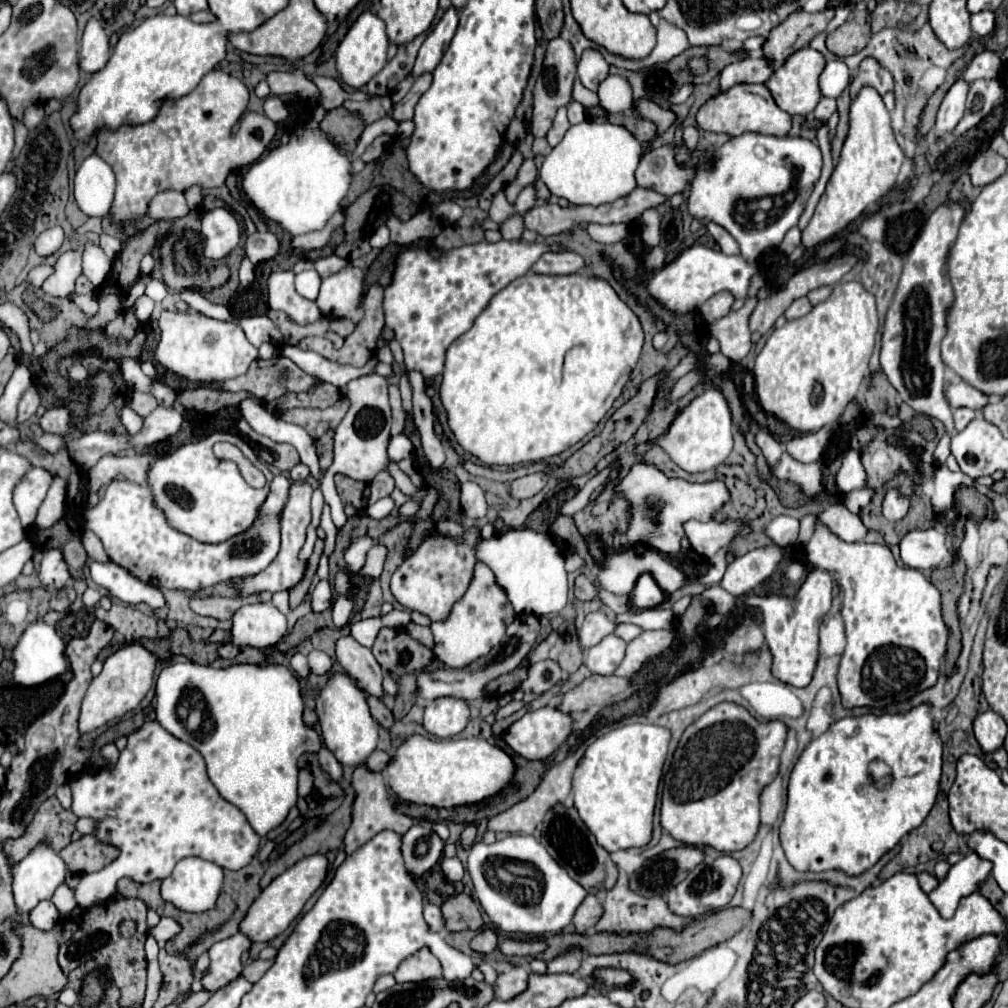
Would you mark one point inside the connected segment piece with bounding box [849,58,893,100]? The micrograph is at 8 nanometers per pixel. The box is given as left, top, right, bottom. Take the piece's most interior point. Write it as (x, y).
(871, 73)

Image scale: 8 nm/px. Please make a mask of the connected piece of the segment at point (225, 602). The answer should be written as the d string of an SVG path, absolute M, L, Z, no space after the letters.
M257 592L247 598L191 598L191 610L201 614L201 616L211 616L217 620L231 620L233 614L245 606L245 604L255 604L255 602L269 602L271 592Z

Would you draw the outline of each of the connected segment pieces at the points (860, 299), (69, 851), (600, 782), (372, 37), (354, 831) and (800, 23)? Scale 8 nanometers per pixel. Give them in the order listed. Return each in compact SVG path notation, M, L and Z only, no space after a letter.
M841 282L833 286L831 296L817 304L805 318L787 322L773 330L763 350L755 358L755 392L765 412L775 414L799 432L817 432L825 424L835 422L845 406L855 398L863 378L869 374L869 358L873 354L875 332L877 332L877 310L875 298L861 286L861 282Z
M83 836L65 846L59 854L73 874L89 874L111 864L119 856L119 850L97 842L93 836Z
M621 726L597 738L577 764L573 774L575 808L589 832L607 852L643 848L651 842L657 788L669 738L669 730L661 726Z
M363 12L357 18L357 22L349 28L347 36L341 40L341 44L335 52L337 72L339 72L341 80L355 90L363 88L369 82L369 78L373 78L373 74L377 74L385 66L387 46L389 46L389 42L387 42L387 34L385 34L385 22L371 12Z
M357 768L353 772L353 788L357 792L357 798L355 798L355 804L353 804L353 822L351 822L351 828L345 834L345 852L347 854L357 852L365 842L369 842L375 834L379 834L385 828L401 832L401 834L405 834L405 830L409 830L413 820L407 814L399 814L393 808L393 804L387 798L385 778L381 774L371 774L371 772L367 772L367 768Z
M799 8L785 22L781 22L777 28L771 30L765 42L765 58L773 62L777 60L777 64L785 62L787 56L807 46L813 40L813 36L823 32L833 16L835 16L833 8L815 14Z

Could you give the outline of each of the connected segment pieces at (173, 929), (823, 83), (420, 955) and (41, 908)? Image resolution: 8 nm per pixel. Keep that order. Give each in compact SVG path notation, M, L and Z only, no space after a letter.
M161 918L161 922L153 930L149 930L149 934L155 936L157 942L163 944L167 940L173 940L181 930L183 930L183 926L179 922L175 922L173 918Z
M841 60L827 62L825 70L819 76L821 94L829 96L829 98L837 98L849 86L849 82L851 82L851 72L845 66L845 62L841 62Z
M423 946L419 952L405 958L395 970L397 982L423 982L423 980L439 978L439 976L441 976L439 960L431 954L427 946Z
M43 900L31 910L29 920L39 930L51 930L59 920L59 910L51 900Z

